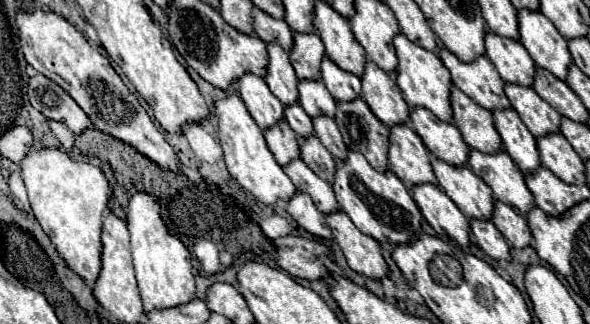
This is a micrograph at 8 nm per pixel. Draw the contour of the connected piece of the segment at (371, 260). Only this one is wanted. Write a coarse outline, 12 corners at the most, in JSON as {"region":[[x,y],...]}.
{"region":[[345,212],[327,216],[351,270],[383,280],[389,266],[377,240]]}

